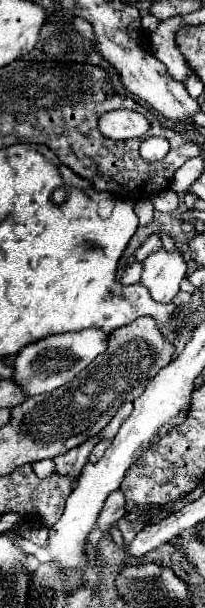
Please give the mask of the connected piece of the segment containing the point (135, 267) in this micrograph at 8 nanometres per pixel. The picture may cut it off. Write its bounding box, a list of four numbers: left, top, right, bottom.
[121,263,143,285]

